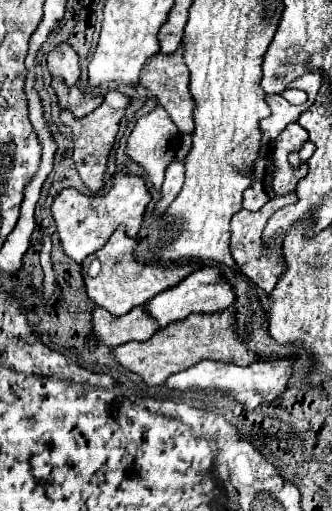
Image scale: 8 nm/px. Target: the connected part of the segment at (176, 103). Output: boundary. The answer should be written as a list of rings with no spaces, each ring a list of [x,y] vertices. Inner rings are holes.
[[[178,48],[174,54],[154,54],[148,60],[148,66],[144,66],[144,74],[140,74],[140,84],[158,98],[160,106],[170,114],[172,122],[180,128],[182,134],[190,134],[194,130],[194,124],[192,124],[194,102],[188,90],[190,78],[188,78],[188,68],[182,58],[182,48]]]

